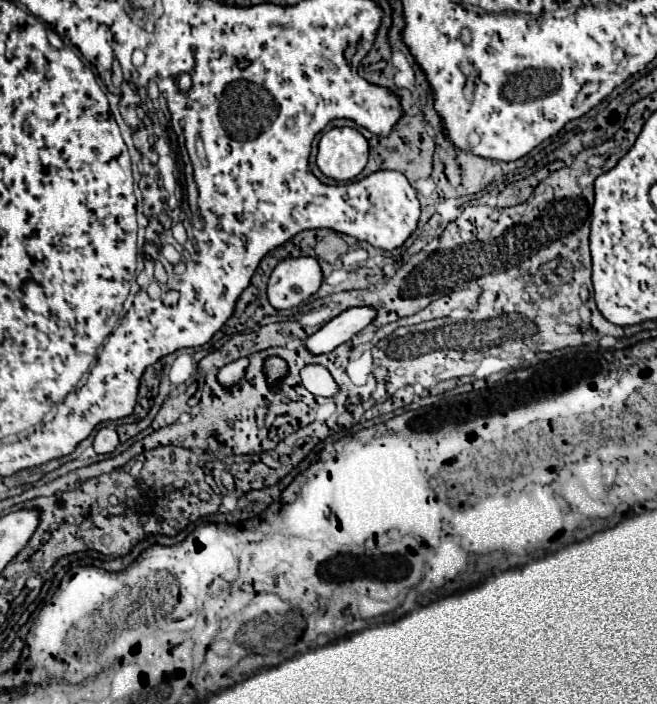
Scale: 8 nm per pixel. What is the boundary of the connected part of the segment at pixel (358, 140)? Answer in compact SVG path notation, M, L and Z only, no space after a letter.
M335 127L319 141L317 167L335 181L349 181L361 173L369 157L367 139L351 127Z

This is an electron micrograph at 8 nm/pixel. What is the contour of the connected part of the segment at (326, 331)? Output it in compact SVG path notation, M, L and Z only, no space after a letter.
M351 307L327 321L319 331L315 331L307 341L307 349L315 355L329 353L337 345L349 341L353 335L363 331L375 319L375 309L371 307Z

